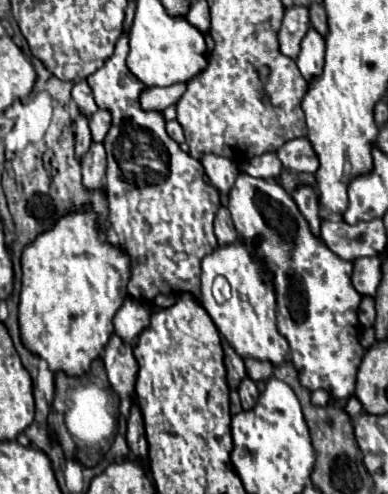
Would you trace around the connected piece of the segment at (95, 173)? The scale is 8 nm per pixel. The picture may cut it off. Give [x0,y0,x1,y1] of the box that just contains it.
[81,142,105,188]

